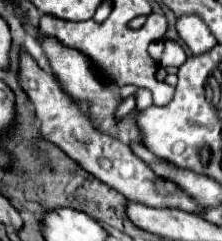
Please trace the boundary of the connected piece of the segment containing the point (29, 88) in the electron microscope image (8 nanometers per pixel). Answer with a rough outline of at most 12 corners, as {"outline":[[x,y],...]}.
{"outline":[[29,55],[41,133],[129,201],[205,215],[131,147],[101,135]]}

